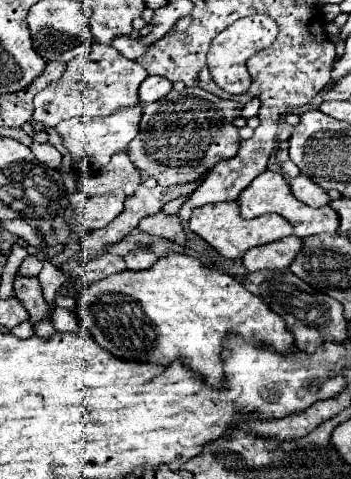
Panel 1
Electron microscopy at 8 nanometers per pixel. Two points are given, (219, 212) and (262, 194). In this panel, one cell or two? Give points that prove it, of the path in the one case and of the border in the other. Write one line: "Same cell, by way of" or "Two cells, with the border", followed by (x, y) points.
Two cells, with the border (238, 200), (241, 217), (254, 219), (261, 215), (276, 213), (292, 223), (294, 234)

